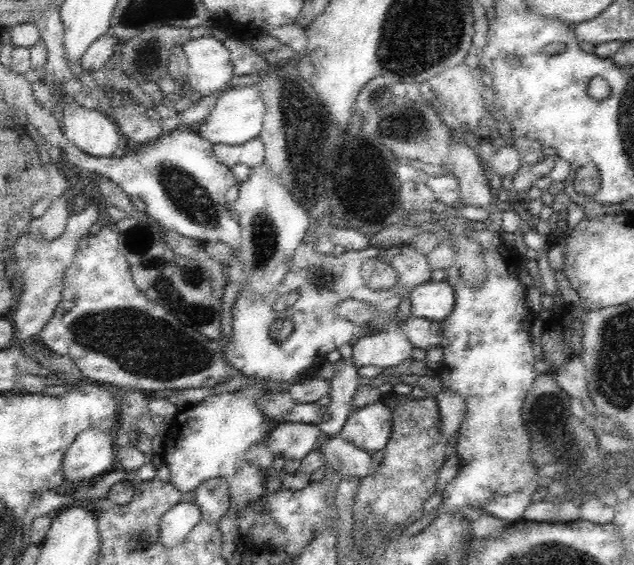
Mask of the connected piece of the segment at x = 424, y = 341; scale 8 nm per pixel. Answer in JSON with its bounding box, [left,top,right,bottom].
[403,315,441,349]

